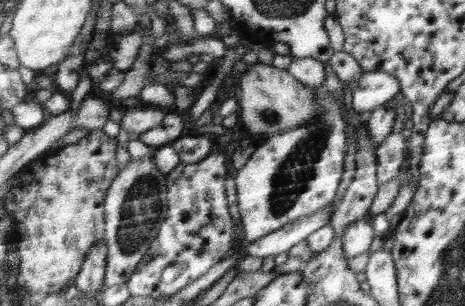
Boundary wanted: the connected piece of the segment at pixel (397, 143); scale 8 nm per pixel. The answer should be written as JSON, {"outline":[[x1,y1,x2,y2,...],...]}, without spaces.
{"outline":[[401,133,389,134,376,147,376,183,380,187,398,175,404,157,407,157,406,139]]}

